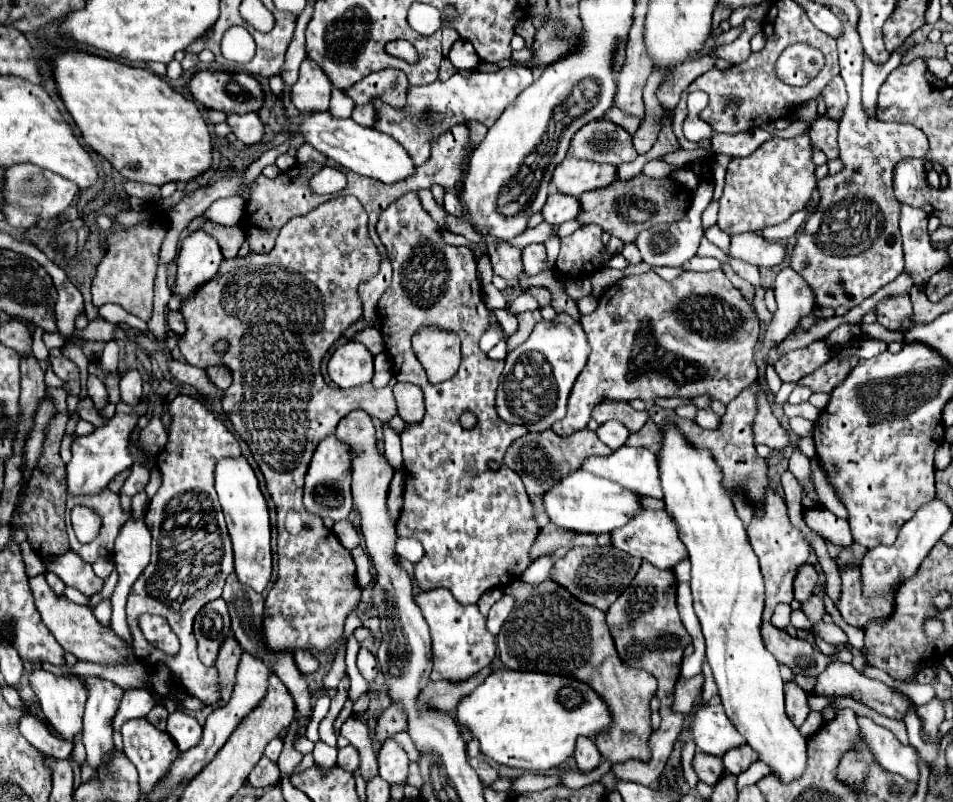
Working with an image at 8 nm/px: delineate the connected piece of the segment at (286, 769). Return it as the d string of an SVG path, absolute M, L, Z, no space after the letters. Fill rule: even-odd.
M292 725L292 729L288 731L286 739L284 739L284 749L280 753L280 759L278 759L278 767L282 773L292 773L298 763L302 761L302 753L294 749L294 741L296 741L296 735L298 735L298 727L300 725Z

